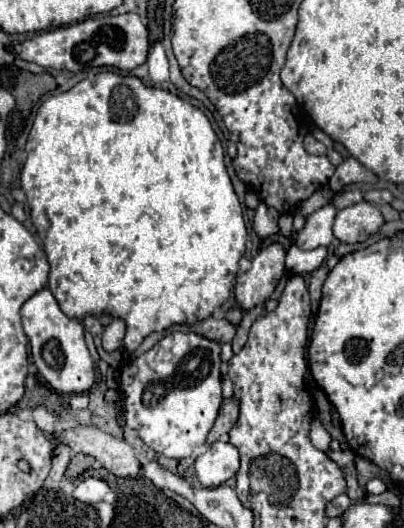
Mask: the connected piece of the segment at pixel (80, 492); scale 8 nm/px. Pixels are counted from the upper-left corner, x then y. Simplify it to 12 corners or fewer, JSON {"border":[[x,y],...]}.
{"border":[[96,476],[76,482],[74,500],[98,504],[108,484]]}

